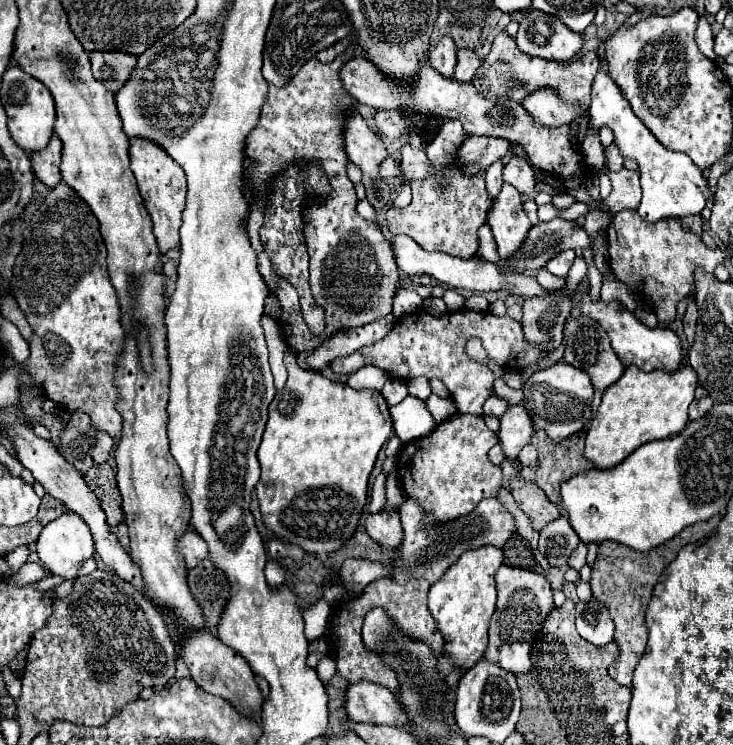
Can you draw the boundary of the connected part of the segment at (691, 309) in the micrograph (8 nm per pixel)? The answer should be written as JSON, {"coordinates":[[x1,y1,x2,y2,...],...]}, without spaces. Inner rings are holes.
{"coordinates":[[691,301,687,305,687,311,683,315,683,329,685,329,685,335,687,335,687,341,691,343,695,339,695,321,697,321,697,307,695,303]]}

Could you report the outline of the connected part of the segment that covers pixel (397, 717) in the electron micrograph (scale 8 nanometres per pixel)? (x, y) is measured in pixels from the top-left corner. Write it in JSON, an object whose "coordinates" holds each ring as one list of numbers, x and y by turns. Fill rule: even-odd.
{"coordinates":[[357,681,347,685,345,711,353,721,375,721,387,725,401,725,407,729,407,715,389,689,371,681]]}

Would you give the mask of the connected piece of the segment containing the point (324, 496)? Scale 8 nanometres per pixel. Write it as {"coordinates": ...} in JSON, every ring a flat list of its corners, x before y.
{"coordinates":[[285,347,289,379,269,405,269,421,257,451,261,479,255,487,263,523,283,541,299,545,319,559,339,551,355,533,367,501,367,481,383,443,391,437,391,415,385,399,377,391,355,391,345,383,333,383,317,371,297,367,293,349]]}

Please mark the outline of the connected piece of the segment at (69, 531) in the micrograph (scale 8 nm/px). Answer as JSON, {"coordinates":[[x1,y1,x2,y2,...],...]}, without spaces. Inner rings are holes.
{"coordinates":[[63,513,61,517,53,519,51,523,47,523,37,539,37,555,43,561,43,565,53,573,53,575,61,575,65,579,73,579,77,577,81,565,93,557,93,539,91,539,91,531,87,527,87,523,75,515,75,513]]}

